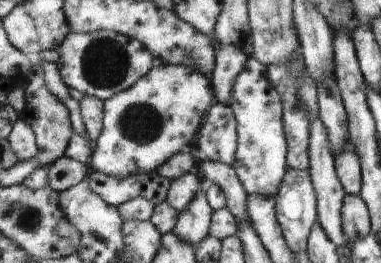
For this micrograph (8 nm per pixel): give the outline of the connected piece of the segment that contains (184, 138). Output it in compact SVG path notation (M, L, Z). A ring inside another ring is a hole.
M161 64L124 92L104 102L103 130L90 169L115 178L158 171L173 155L193 148L195 136L214 100L210 79L194 68Z

